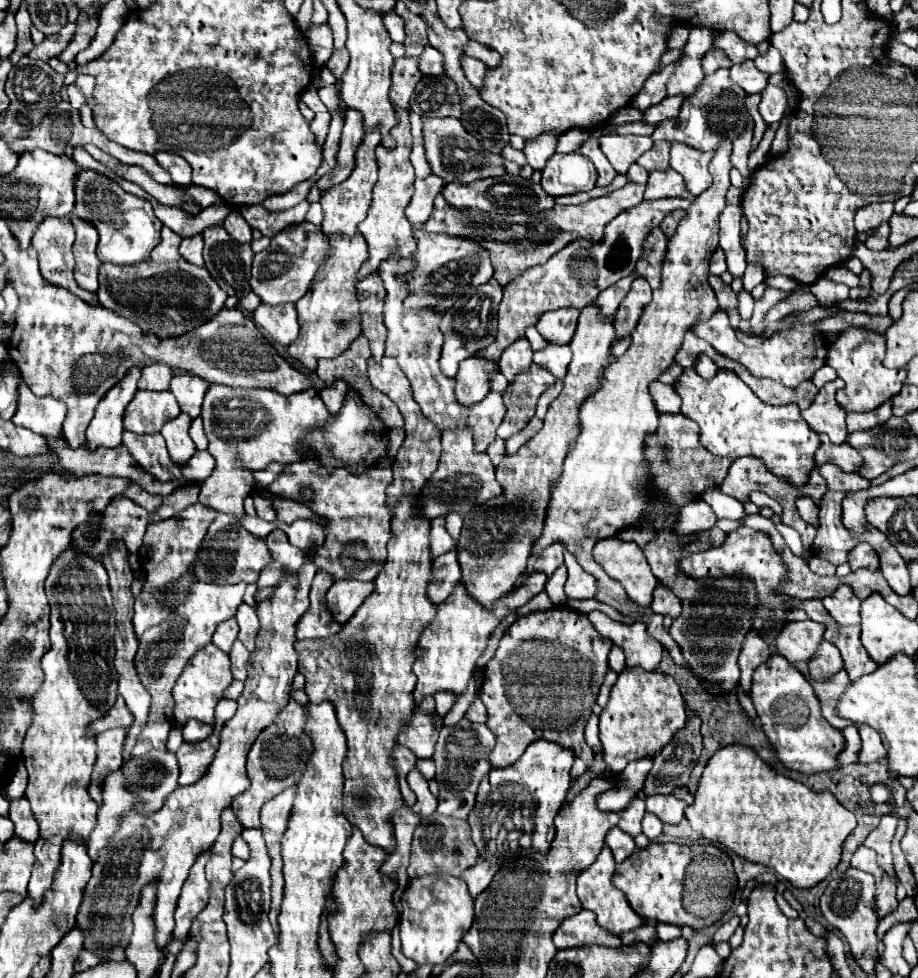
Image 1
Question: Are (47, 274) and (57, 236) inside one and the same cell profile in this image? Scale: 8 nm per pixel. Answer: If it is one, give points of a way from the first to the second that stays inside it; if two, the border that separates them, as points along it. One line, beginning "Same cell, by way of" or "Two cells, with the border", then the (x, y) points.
Same cell, by way of (45, 272), (59, 250)

